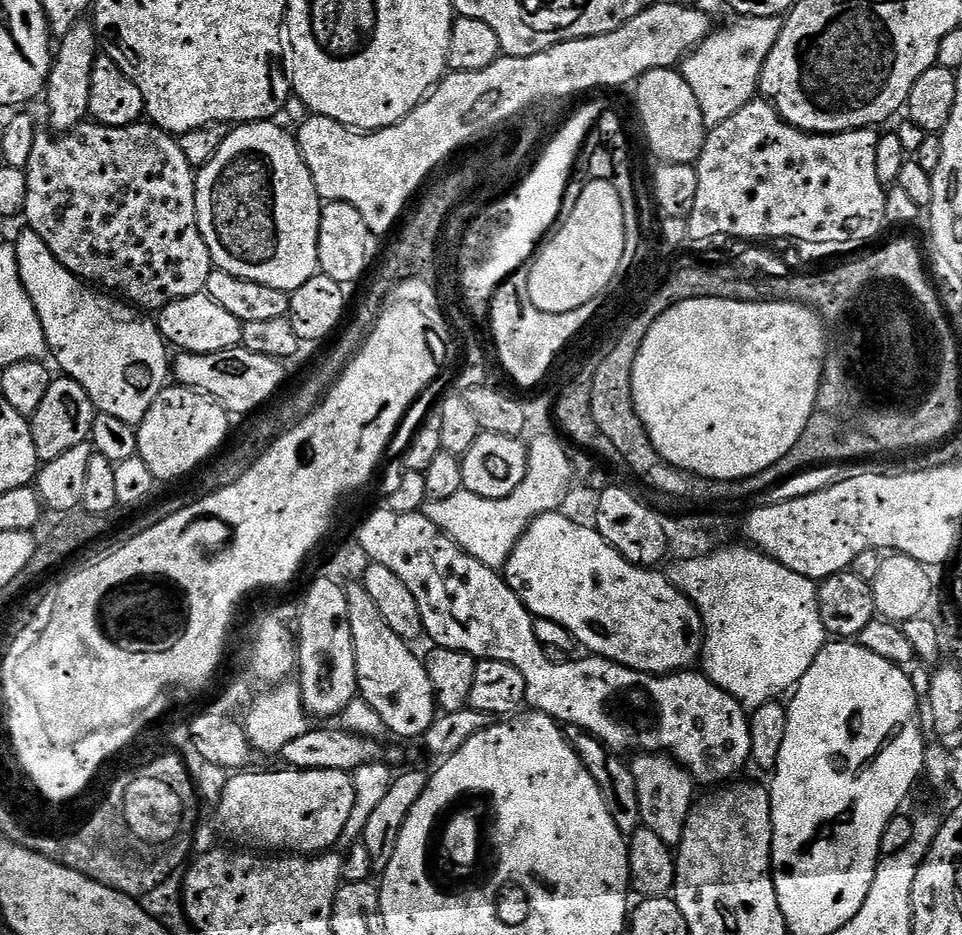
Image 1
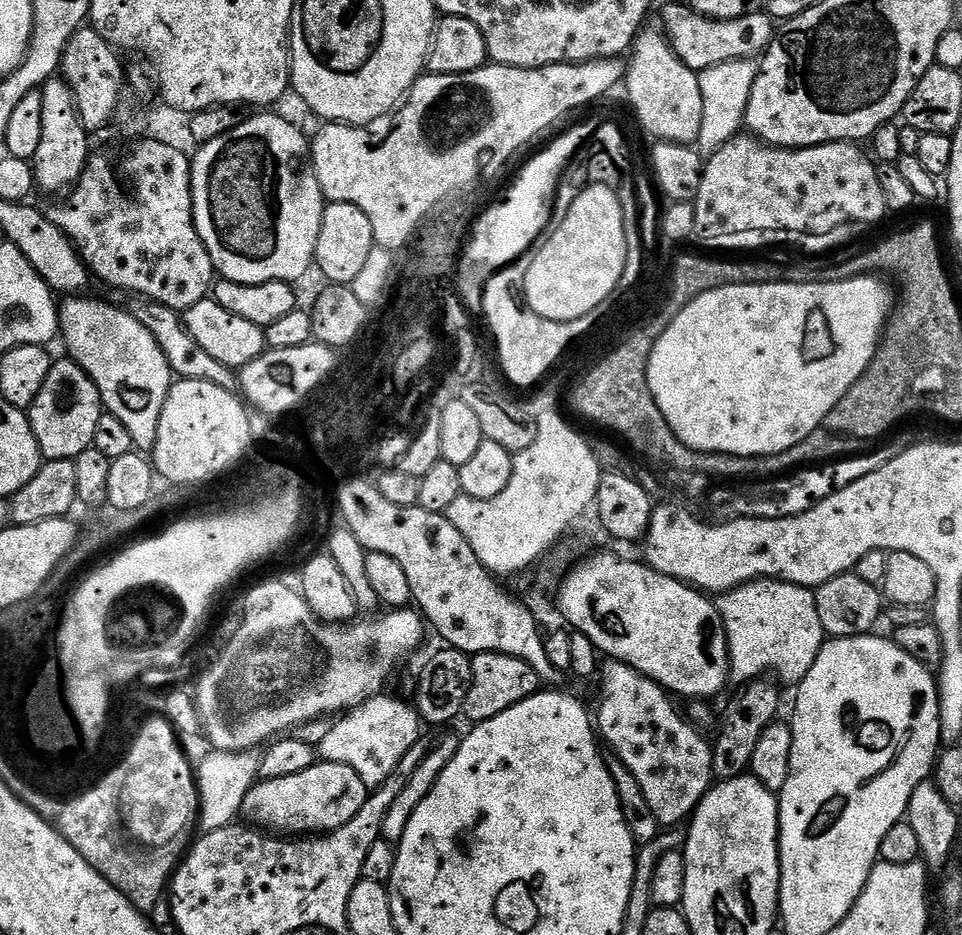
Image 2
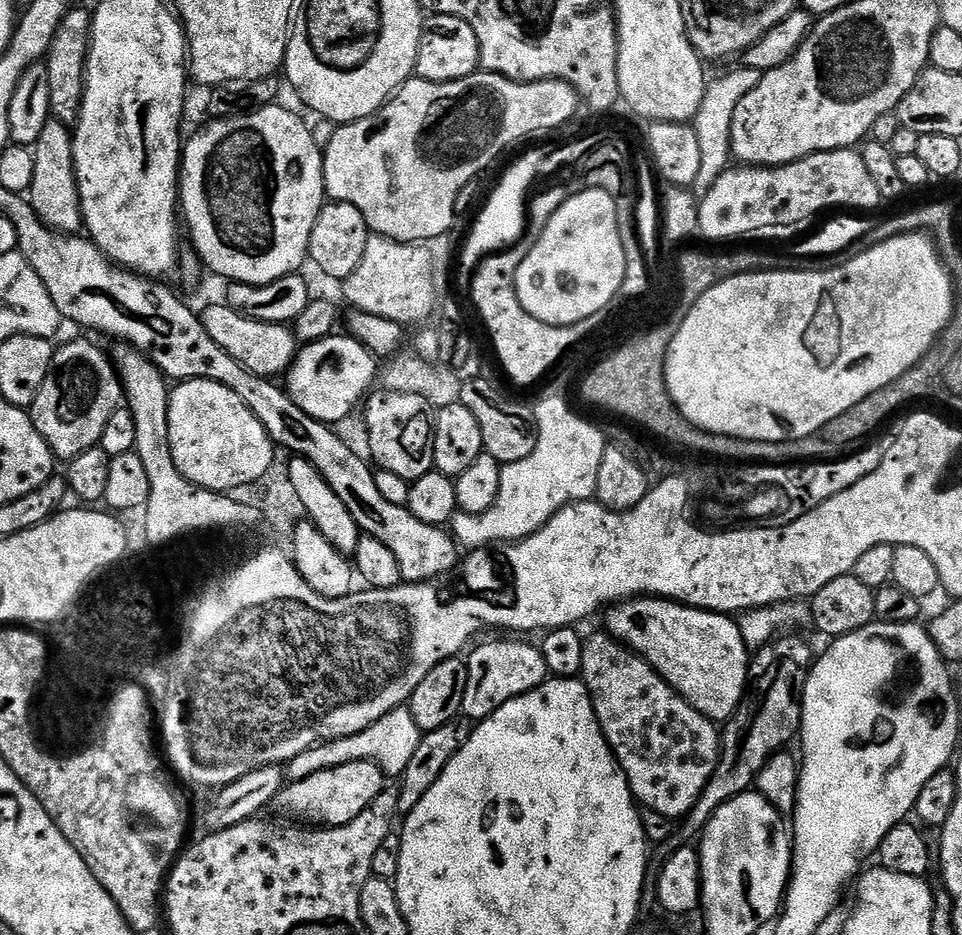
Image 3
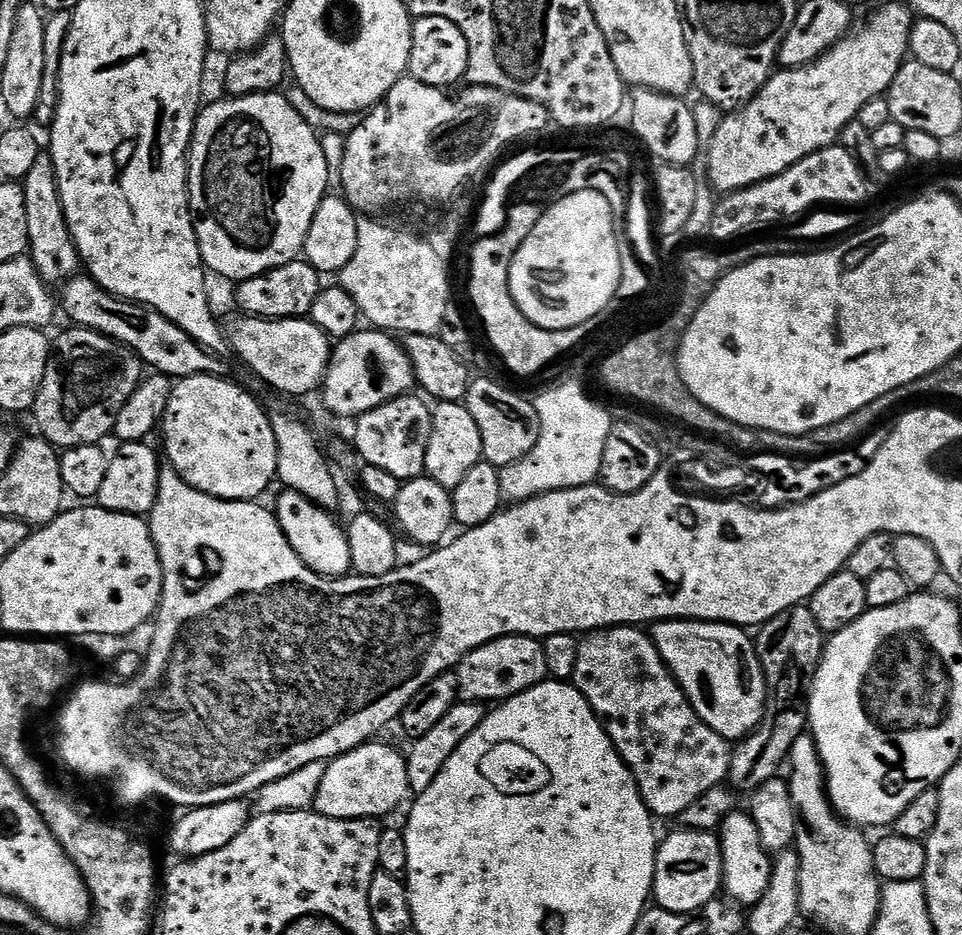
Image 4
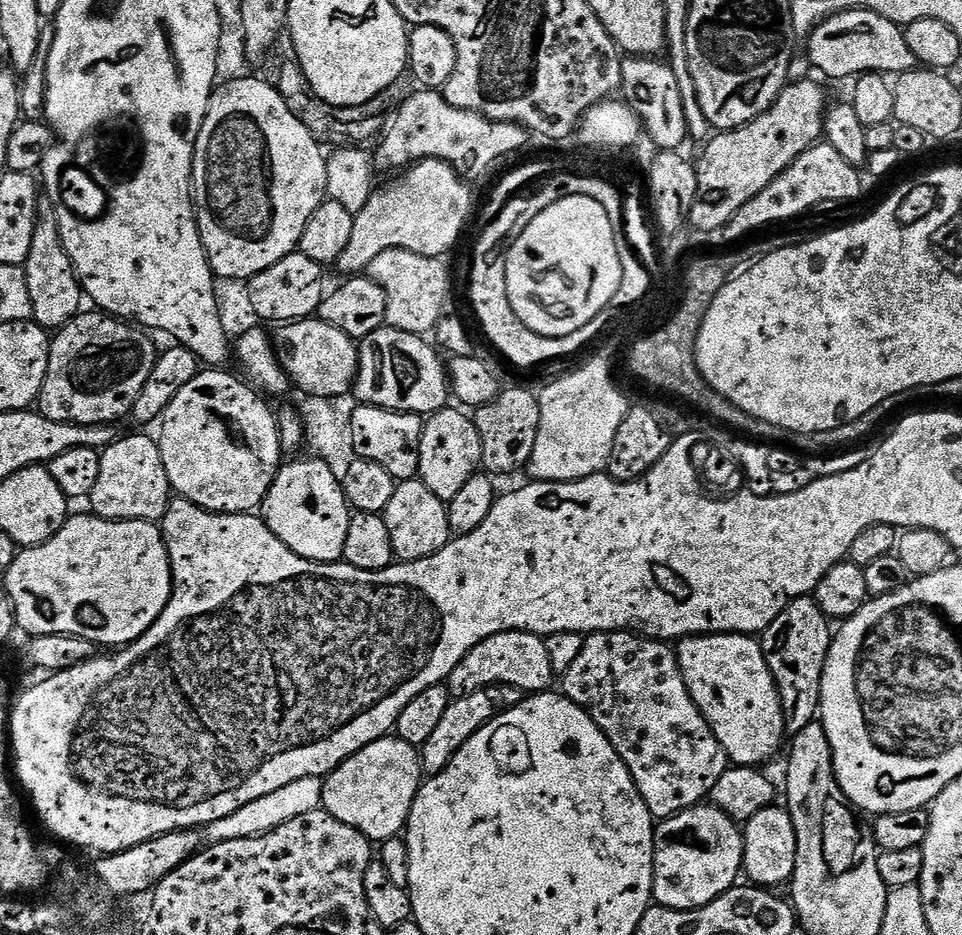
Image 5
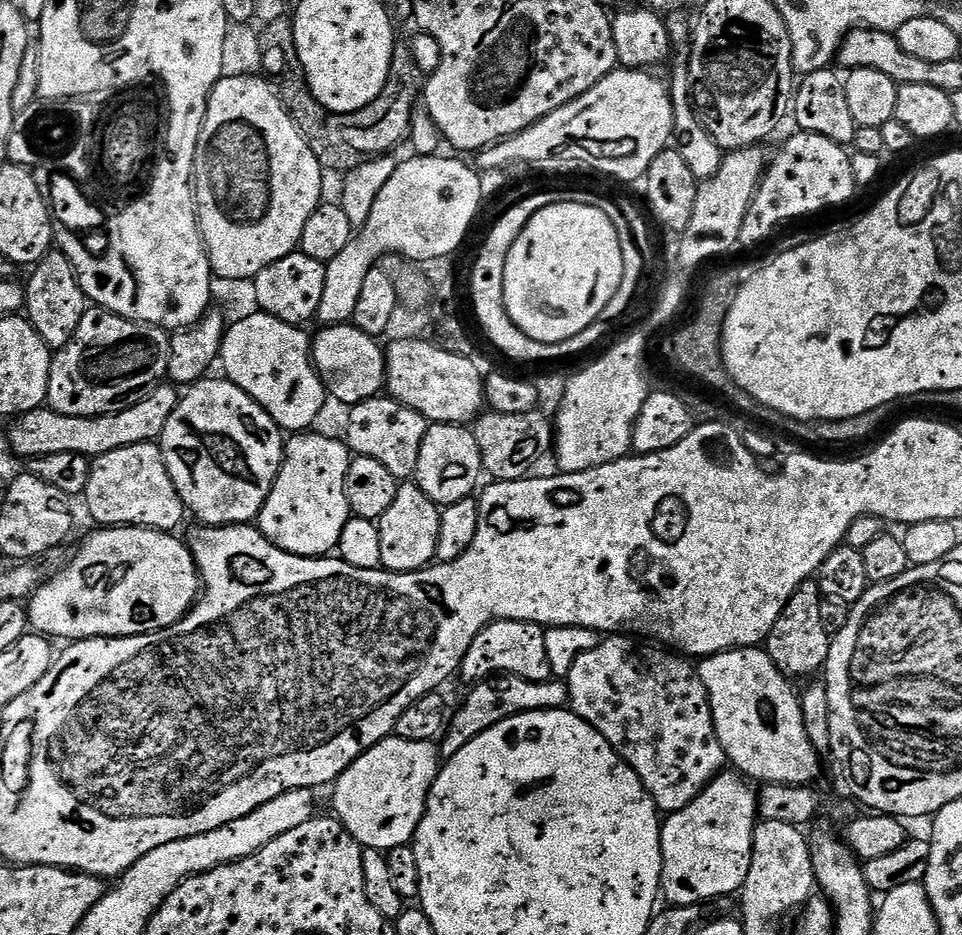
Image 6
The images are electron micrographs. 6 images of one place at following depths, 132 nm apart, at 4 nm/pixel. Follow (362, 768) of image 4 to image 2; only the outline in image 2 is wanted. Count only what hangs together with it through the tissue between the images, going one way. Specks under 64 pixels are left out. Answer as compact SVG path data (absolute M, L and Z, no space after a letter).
M317 762L302 770L302 774L261 779L253 784L240 811L249 825L265 833L304 838L309 834L327 834L346 826L346 822L362 810L362 802L366 802L369 791L350 766Z

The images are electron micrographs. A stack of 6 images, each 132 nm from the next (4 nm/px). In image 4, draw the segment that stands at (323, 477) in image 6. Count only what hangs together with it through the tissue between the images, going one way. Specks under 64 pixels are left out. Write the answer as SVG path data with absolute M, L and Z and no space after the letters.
M287 490L281 493L274 503L276 521L282 526L294 554L298 554L298 558L302 558L302 562L320 576L335 578L349 575L352 572L350 542L341 521L329 509L319 508L302 494Z

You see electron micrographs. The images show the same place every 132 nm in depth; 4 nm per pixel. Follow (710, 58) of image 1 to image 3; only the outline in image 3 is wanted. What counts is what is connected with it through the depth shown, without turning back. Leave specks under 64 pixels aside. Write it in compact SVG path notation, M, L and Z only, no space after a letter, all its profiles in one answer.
M737 66L733 72L728 72L725 76L718 77L717 80L709 79L705 83L702 106L698 106L698 114L694 121L694 127L698 134L698 155L701 159L698 161L698 178L694 178L694 182L690 187L697 197L705 196L710 190L710 186L714 186L714 182L718 182L718 178L722 178L724 171L733 163L730 126L734 126L734 110L738 110L738 102L742 102L742 98L746 98L746 94L750 94L750 90L754 90L754 86L758 86L761 75L761 72L753 68Z

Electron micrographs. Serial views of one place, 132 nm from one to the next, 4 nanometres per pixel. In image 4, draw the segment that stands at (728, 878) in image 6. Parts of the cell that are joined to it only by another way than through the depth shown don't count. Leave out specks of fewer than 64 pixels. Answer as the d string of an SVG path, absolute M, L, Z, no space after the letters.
M689 828L675 831L665 840L663 837L656 849L652 896L657 908L671 912L693 912L721 895L724 867L720 838L716 832L699 832Z

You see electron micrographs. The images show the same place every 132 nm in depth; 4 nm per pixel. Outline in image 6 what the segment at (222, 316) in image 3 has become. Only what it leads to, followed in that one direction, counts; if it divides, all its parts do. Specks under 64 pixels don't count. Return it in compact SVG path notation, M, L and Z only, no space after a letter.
M333 324L319 329L321 332L312 340L312 362L324 380L329 397L341 399L350 405L372 400L385 391L384 357L385 349L380 348L377 337L358 330L355 324Z

